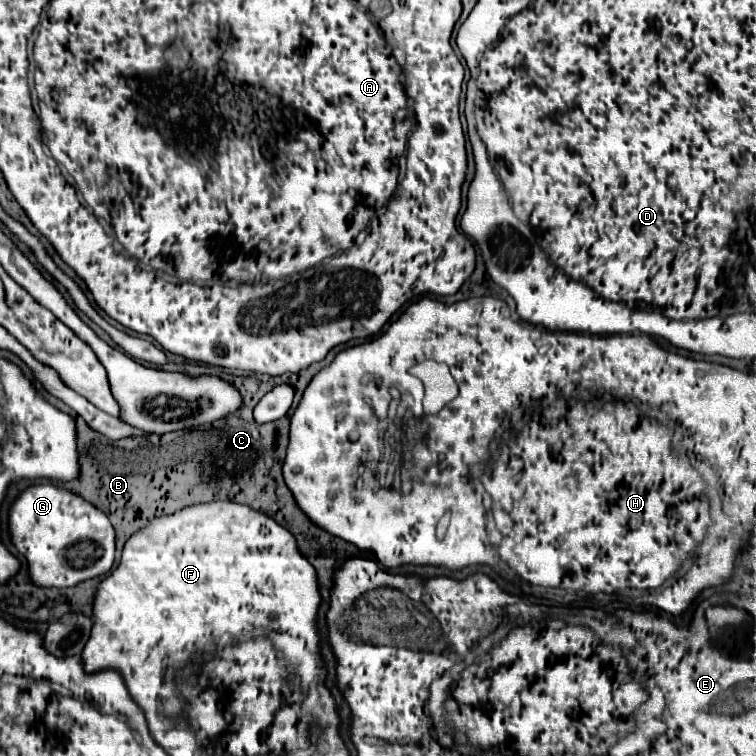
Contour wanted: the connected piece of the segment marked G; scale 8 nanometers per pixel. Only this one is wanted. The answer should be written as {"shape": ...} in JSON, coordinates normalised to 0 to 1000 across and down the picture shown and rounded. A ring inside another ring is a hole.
{"shape":[[[45,640],[29,648],[13,669],[11,701],[21,728],[37,743],[37,762],[45,775],[53,778],[95,778],[103,770],[143,759],[151,746],[151,698],[138,677],[108,656],[77,646],[71,640]]]}

